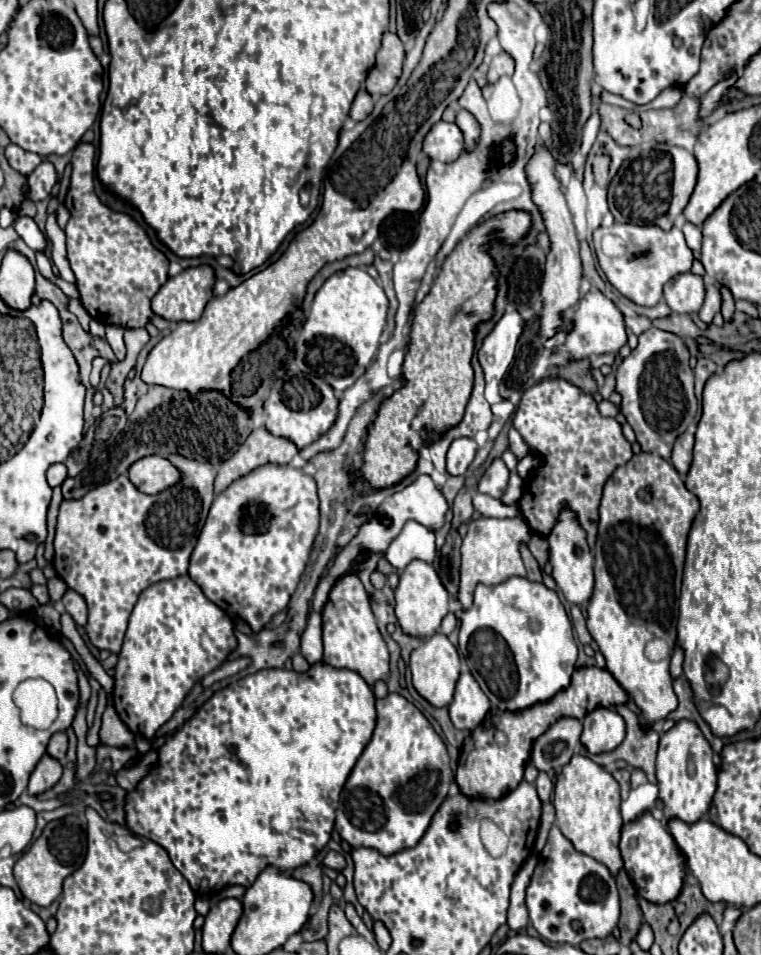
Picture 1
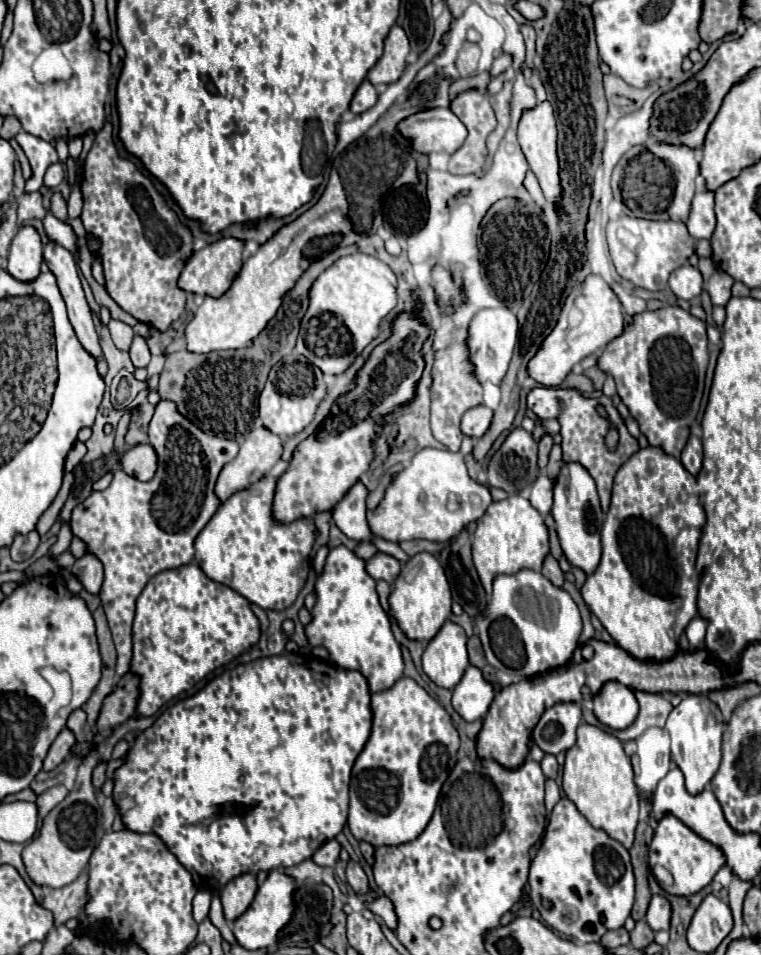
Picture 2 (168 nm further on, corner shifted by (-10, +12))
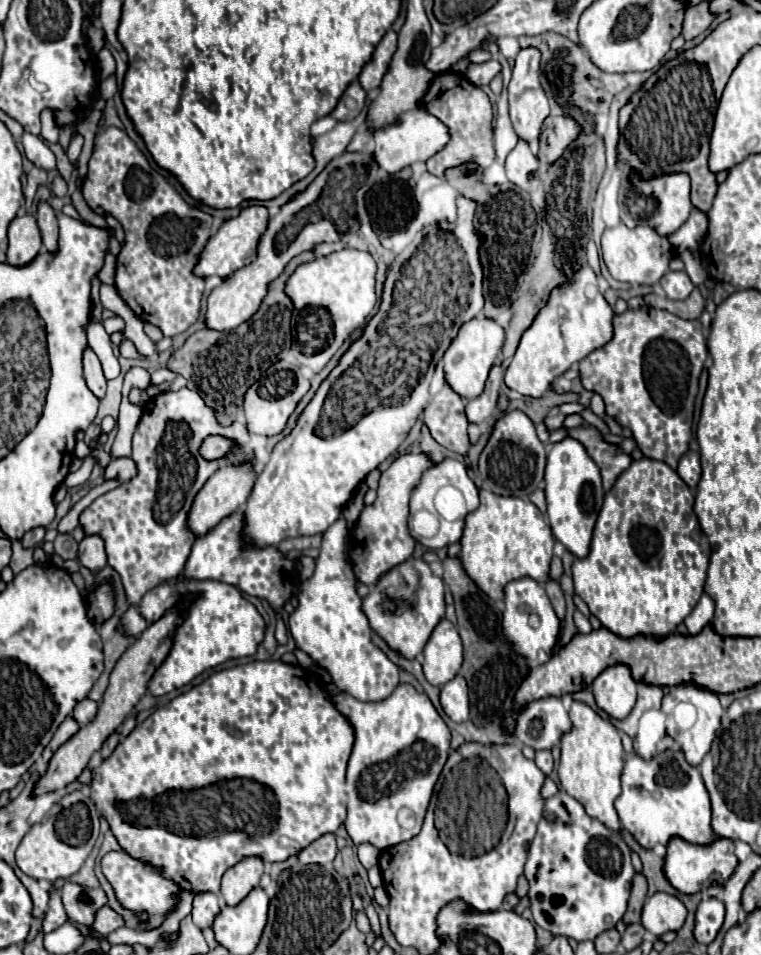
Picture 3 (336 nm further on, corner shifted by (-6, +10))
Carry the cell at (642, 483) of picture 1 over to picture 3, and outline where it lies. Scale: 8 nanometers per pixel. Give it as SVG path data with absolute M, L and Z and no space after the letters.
M652 458L634 460L606 494L594 528L594 548L590 546L590 554L586 558L574 560L572 578L574 592L588 604L590 612L602 622L602 626L616 636L646 636L662 640L676 632L678 624L684 622L704 594L712 548L698 526L692 506L694 494L688 484L666 462Z

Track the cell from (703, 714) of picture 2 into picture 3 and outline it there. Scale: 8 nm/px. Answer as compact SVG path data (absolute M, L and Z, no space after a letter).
M682 684L670 688L670 694L662 700L662 712L666 714L666 732L672 740L676 740L684 752L684 758L690 766L700 766L702 758L708 754L712 742L716 740L716 732L720 730L722 706L714 692L698 688L694 684Z

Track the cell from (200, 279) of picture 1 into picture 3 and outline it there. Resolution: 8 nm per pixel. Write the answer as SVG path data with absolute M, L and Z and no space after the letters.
M250 206L250 208L244 208L238 214L238 218L224 222L218 228L218 232L206 242L206 246L198 258L198 264L194 266L194 276L198 276L198 278L210 278L210 276L228 278L236 270L246 266L248 262L252 262L256 258L258 238L266 230L266 218L268 218L268 210L264 206Z

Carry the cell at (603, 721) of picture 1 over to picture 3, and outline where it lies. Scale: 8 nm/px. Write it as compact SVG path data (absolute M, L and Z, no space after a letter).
M628 666L606 668L594 682L592 694L596 706L616 720L624 720L636 704L636 682Z

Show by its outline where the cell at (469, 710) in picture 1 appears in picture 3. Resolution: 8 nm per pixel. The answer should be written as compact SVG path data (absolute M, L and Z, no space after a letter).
M456 674L448 684L444 684L440 692L440 704L454 722L466 722L470 718L468 684L462 674Z

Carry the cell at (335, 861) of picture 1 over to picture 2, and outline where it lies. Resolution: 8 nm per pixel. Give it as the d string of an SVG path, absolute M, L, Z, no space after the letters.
M328 840L326 844L322 844L322 848L318 848L318 852L314 852L312 860L318 866L334 866L340 854L340 844L338 840Z

